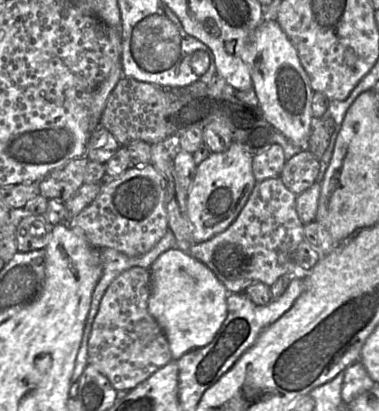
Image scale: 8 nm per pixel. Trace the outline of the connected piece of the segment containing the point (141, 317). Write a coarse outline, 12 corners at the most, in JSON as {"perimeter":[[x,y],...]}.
{"perimeter":[[149,269],[109,285],[88,363],[130,391],[172,360]]}

